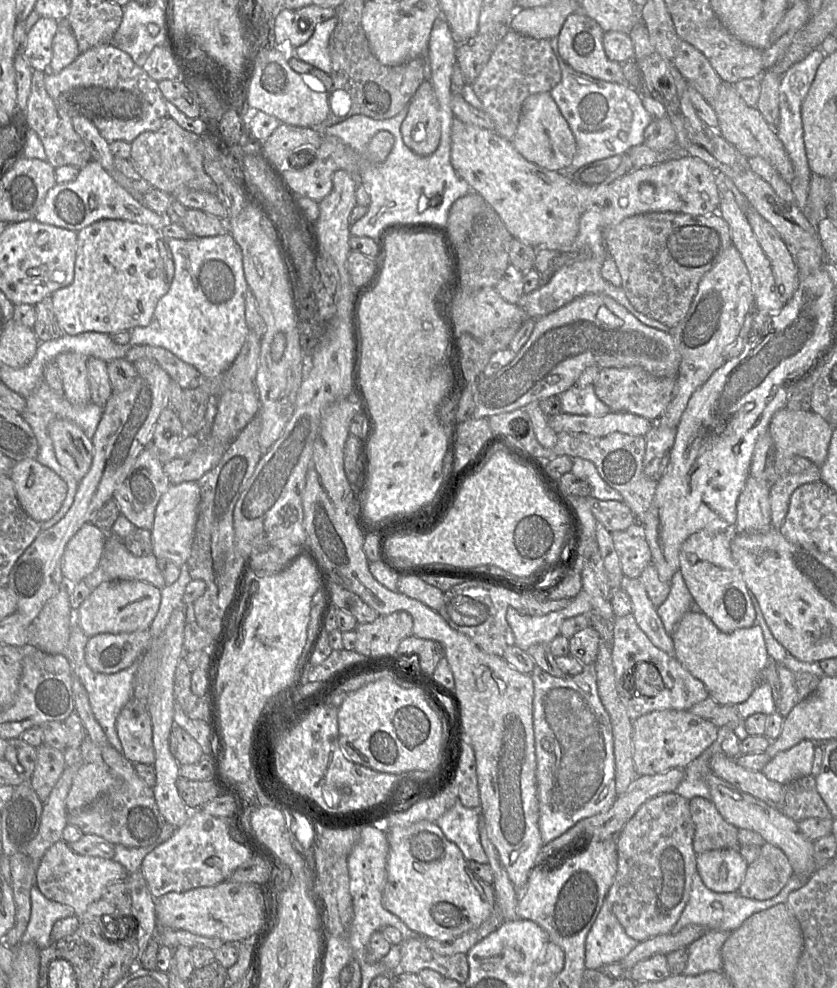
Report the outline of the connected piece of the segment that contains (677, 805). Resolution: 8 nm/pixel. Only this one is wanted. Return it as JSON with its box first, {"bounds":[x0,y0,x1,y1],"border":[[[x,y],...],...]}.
{"bounds":[605,792,697,942],"border":[[[675,792],[658,795],[644,803],[616,837],[617,872],[605,900],[624,928],[638,942],[670,934],[690,898],[692,878],[697,872],[697,854],[693,848],[695,826],[690,801]]]}

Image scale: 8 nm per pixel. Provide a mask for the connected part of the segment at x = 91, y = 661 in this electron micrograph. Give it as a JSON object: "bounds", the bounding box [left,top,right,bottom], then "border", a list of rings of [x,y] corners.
{"bounds":[85,630,152,673],"border":[[[149,630],[100,633],[89,637],[85,647],[85,660],[96,672],[116,673],[131,666],[147,651],[152,640]]]}

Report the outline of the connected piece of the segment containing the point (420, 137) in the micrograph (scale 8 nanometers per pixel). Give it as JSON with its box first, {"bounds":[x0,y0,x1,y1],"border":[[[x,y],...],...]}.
{"bounds":[401,80,440,156],"border":[[[424,80],[408,104],[408,112],[401,124],[401,135],[405,145],[419,156],[435,152],[440,143],[439,104],[429,80]]]}

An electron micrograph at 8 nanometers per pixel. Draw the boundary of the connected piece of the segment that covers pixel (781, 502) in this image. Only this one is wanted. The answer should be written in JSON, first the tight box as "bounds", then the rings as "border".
{"bounds":[770,464,820,529],"border":[[[813,464],[801,473],[786,473],[770,487],[771,527],[779,529],[788,512],[792,493],[801,485],[820,480],[820,467]]]}

